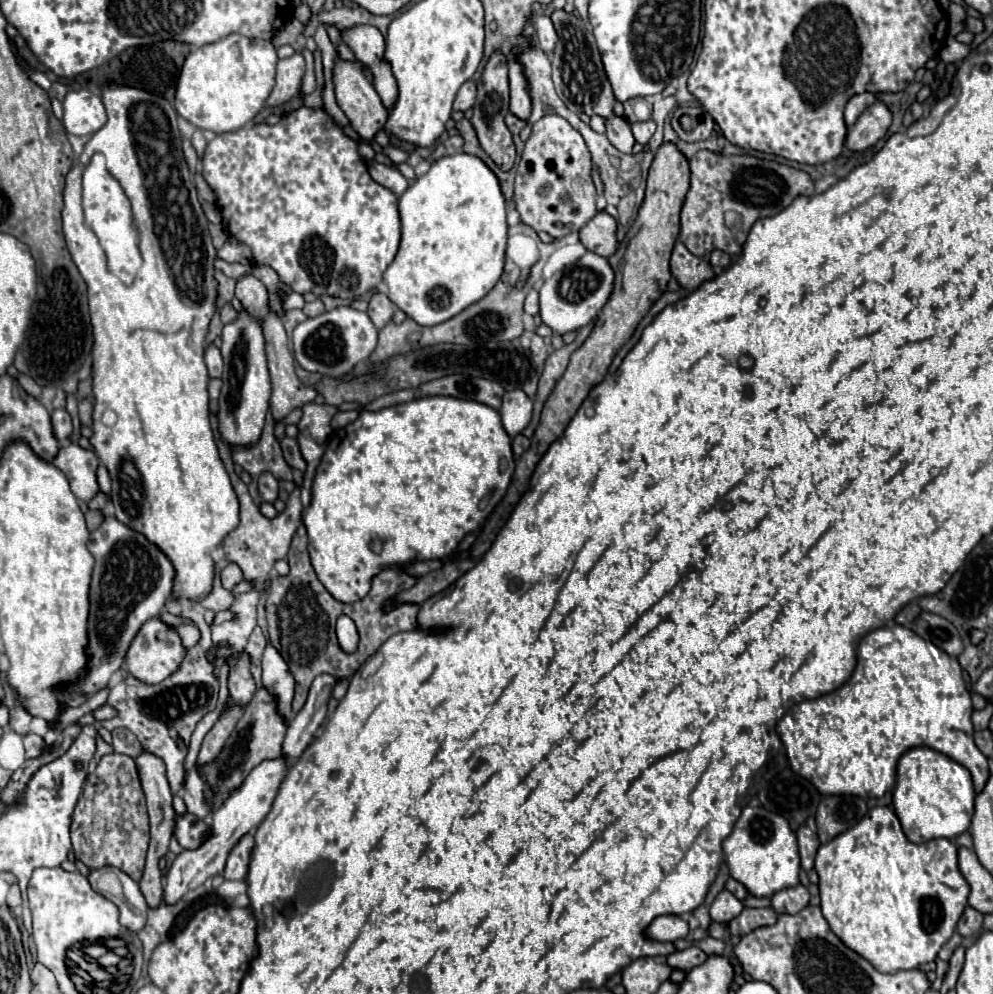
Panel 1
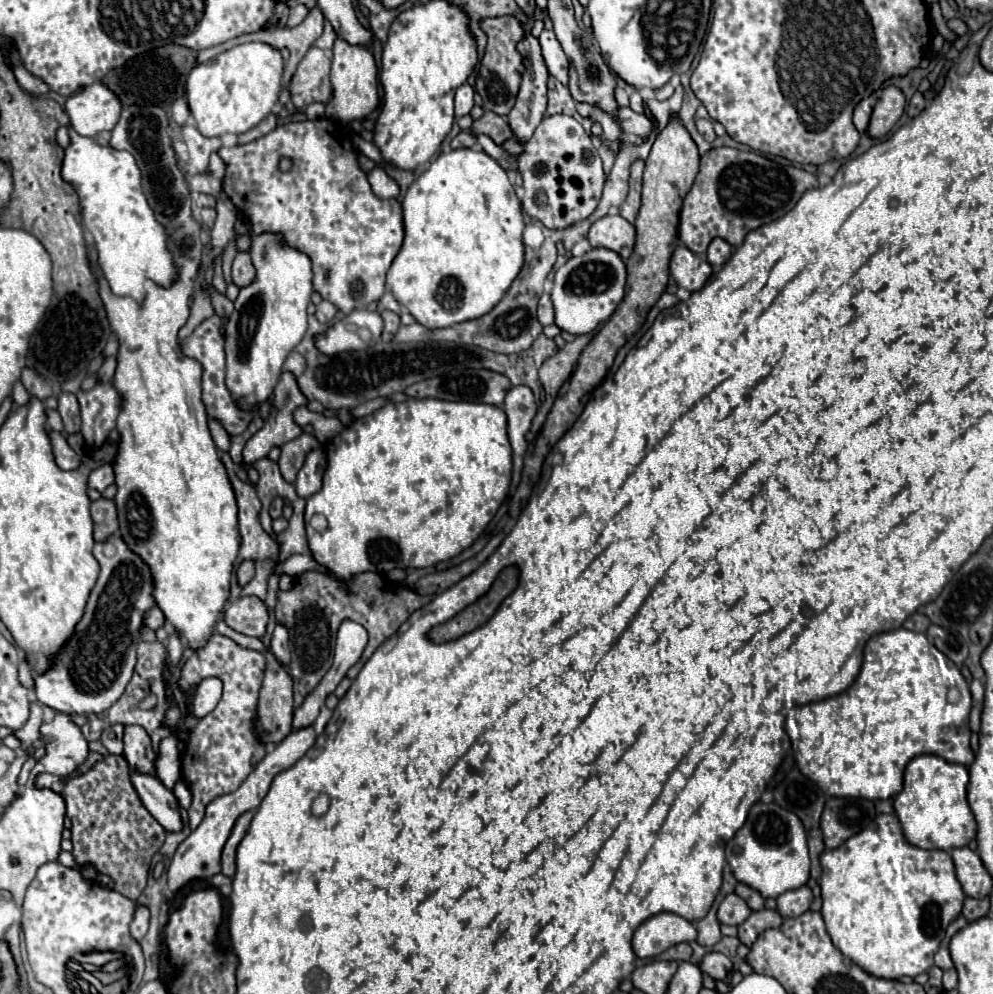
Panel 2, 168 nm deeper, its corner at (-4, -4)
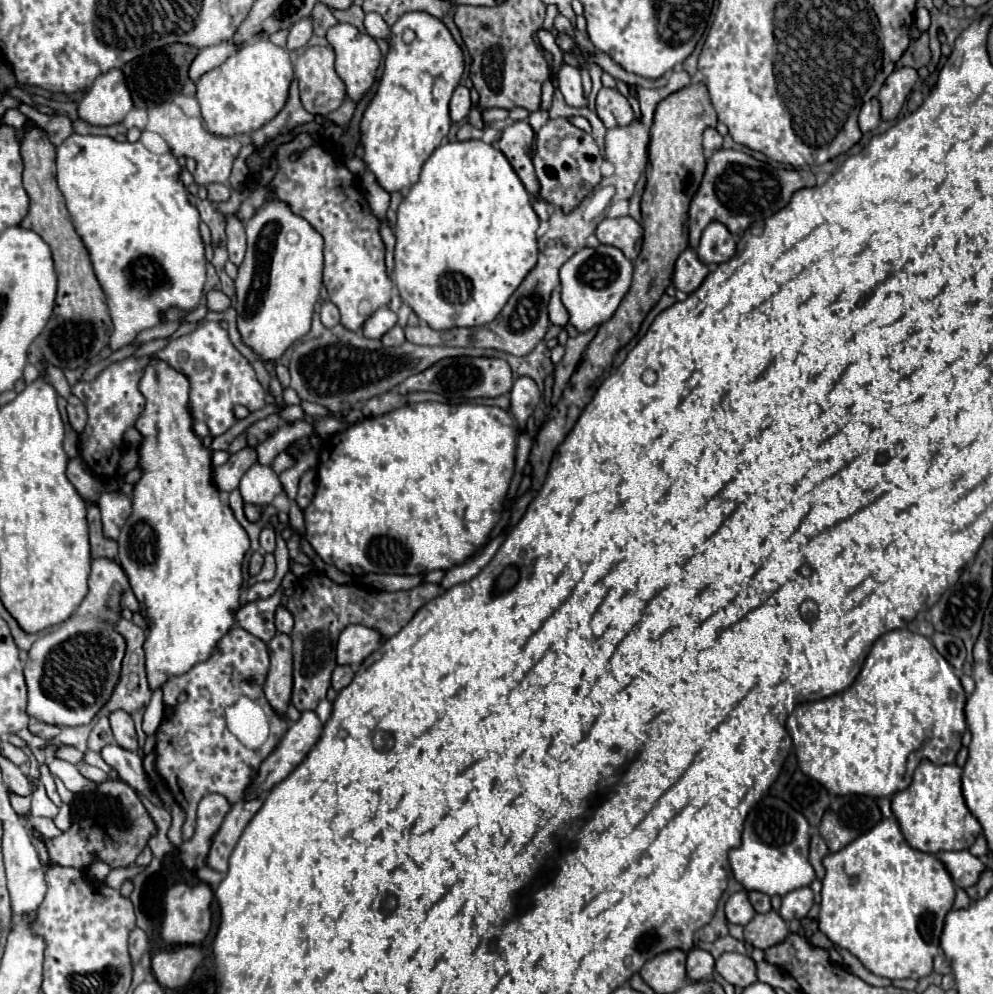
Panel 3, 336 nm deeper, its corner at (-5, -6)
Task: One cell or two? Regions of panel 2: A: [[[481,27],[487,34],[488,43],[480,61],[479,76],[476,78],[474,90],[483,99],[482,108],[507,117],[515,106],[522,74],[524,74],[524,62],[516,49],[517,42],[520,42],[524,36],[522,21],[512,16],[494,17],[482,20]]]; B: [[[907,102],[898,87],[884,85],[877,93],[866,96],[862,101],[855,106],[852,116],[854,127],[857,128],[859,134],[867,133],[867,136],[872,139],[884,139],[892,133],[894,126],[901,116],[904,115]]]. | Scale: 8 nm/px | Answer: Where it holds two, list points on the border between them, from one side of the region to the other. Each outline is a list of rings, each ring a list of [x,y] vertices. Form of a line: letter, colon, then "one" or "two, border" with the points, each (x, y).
A: one
B: two, border (877, 93), (877, 100), (873, 105), (866, 131)

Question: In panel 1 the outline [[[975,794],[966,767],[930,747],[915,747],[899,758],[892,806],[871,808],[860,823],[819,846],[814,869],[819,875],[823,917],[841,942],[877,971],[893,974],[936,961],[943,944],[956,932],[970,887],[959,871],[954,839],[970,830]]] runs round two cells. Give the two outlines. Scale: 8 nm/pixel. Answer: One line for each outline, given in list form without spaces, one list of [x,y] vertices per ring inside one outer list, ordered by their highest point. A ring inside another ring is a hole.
[[[915,747],[899,758],[892,808],[908,841],[921,844],[931,839],[950,839],[970,830],[975,789],[969,770],[930,747]]]
[[[875,806],[868,810],[865,818],[860,823],[851,827],[844,833],[837,835],[828,843],[821,844],[814,860],[814,869],[819,875],[818,888],[821,895],[820,909],[823,917],[827,920],[831,931],[841,939],[848,949],[855,951],[860,957],[869,961],[877,971],[881,973],[897,973],[897,971],[917,969],[921,965],[931,963],[938,959],[938,953],[943,944],[956,932],[957,923],[965,907],[968,906],[968,895],[970,892],[969,883],[959,871],[958,866],[958,846],[950,839],[931,839],[926,843],[916,844],[907,840],[903,834],[902,825],[892,807]]]

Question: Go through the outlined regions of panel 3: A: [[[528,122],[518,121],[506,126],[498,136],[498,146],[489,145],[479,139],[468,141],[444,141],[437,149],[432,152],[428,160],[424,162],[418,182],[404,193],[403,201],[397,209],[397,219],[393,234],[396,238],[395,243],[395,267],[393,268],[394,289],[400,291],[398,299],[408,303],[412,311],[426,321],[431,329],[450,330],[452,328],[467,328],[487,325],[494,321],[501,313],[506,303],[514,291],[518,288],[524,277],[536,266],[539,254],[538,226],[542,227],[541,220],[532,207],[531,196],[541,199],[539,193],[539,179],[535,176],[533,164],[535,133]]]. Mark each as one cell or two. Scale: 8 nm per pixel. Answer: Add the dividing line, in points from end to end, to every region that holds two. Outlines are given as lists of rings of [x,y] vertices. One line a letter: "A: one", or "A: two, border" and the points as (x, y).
A: two, border (496, 148), (505, 156), (519, 180), (531, 195)

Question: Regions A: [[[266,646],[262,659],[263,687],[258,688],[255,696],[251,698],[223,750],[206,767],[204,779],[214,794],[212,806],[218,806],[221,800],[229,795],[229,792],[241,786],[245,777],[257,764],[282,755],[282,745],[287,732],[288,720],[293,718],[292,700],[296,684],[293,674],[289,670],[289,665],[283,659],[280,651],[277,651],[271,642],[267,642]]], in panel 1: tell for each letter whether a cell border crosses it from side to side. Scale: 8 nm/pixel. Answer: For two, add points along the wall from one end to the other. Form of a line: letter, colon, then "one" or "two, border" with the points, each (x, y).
A: two, border (263, 686), (278, 698), (278, 709), (287, 720)

